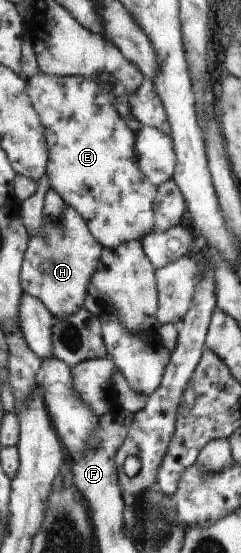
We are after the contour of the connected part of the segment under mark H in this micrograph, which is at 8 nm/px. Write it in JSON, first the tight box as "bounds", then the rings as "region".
{"bounds":[20,206,104,319],"region":[[[66,206],[63,215],[58,220],[45,217],[43,230],[45,235],[42,238],[30,237],[30,243],[25,249],[21,265],[20,283],[24,294],[37,297],[56,319],[60,319],[74,315],[82,307],[86,289],[88,289],[93,276],[92,271],[95,273],[98,271],[96,265],[102,259],[104,247],[100,245],[99,241],[96,241],[95,237],[92,237],[84,217],[76,213],[72,206]]]}

